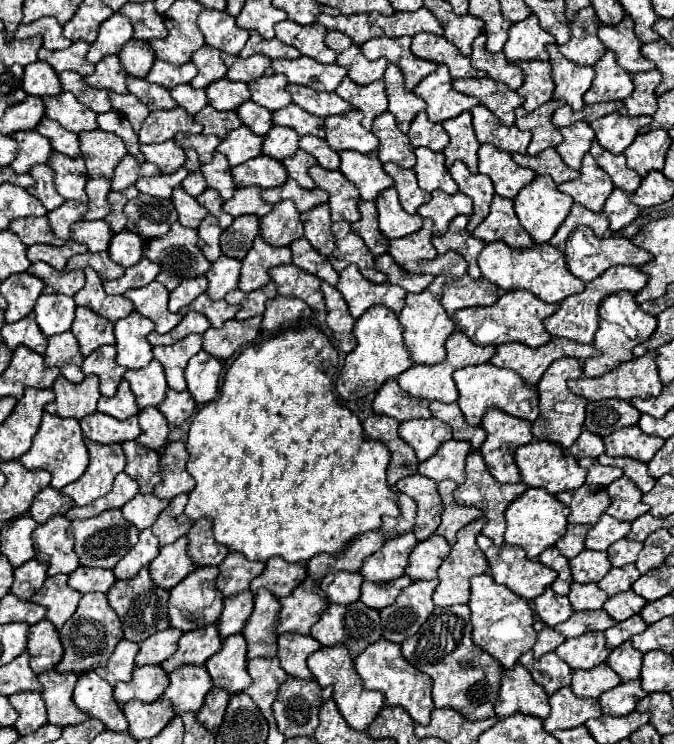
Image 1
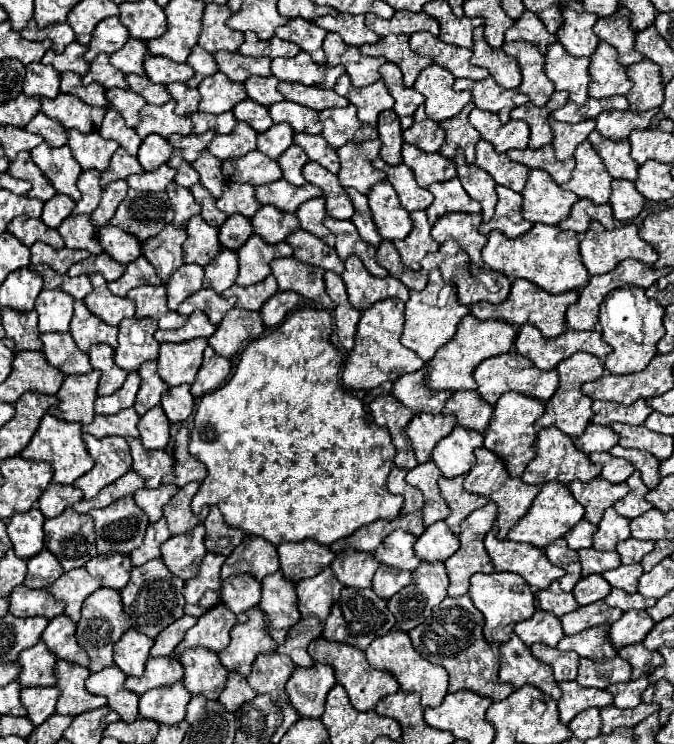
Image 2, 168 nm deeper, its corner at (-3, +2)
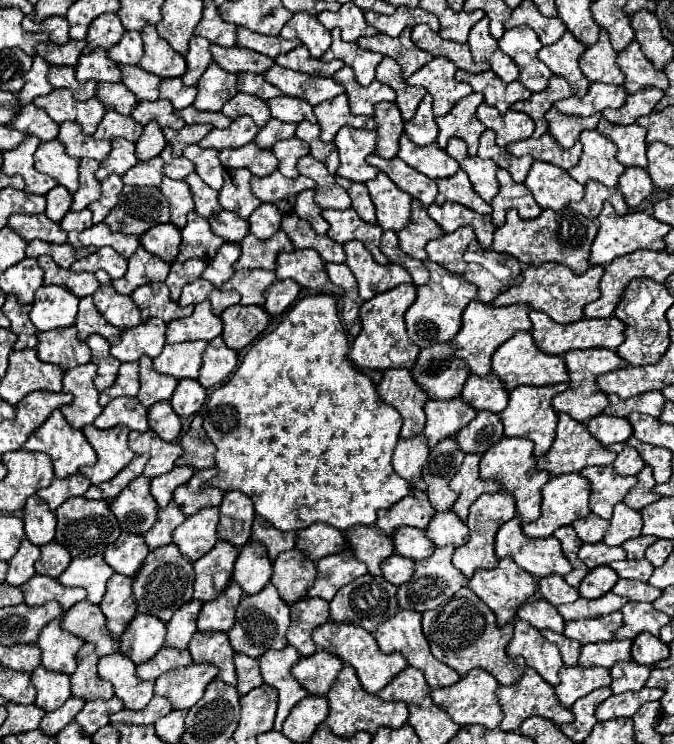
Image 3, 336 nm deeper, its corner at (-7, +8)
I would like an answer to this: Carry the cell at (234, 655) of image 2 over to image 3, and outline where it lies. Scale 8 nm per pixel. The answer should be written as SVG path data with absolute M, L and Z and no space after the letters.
M266 584L264 590L254 596L244 596L238 604L238 610L236 610L236 624L228 632L228 638L230 638L234 652L242 652L246 656L260 658L270 648L282 650L288 644L286 642L286 630L290 626L290 612L288 610L290 608L280 600L280 596L272 584Z

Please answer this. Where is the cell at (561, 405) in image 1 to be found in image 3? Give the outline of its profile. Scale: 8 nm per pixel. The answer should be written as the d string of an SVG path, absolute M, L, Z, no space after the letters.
M594 348L594 350L570 350L564 354L564 360L566 360L566 368L568 368L568 376L570 376L570 382L568 382L568 388L558 394L554 400L552 400L552 408L556 414L564 412L568 416L572 416L576 422L588 422L590 418L598 416L606 406L608 406L608 400L606 400L606 394L598 390L596 386L596 378L604 372L612 372L612 370L618 370L618 368L624 368L628 366L626 360L622 360L616 352L612 350L606 350L606 348Z

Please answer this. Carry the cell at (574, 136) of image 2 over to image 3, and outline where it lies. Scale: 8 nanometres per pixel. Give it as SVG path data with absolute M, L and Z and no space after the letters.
M550 108L546 114L546 120L550 124L550 136L560 144L562 150L570 150L584 130L596 130L600 118L602 118L600 114L594 114L588 118L566 116L554 108Z

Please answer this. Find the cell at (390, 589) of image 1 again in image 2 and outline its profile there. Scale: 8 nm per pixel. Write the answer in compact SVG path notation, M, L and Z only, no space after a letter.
M380 564L380 568L376 570L374 574L374 584L372 584L372 590L380 596L380 598L392 598L398 590L402 590L404 586L408 586L412 580L410 572L406 570L396 570L396 568L390 568L390 566L384 566Z

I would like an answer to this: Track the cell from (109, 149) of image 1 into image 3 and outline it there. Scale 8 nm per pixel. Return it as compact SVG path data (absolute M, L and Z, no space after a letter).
M62 122L58 138L64 142L66 152L74 158L94 158L102 162L112 150L110 140L96 140L86 136L78 122Z

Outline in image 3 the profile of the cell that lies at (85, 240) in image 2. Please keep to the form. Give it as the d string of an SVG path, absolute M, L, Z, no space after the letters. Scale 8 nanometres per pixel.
M88 208L82 212L68 212L60 222L60 228L68 234L68 244L72 244L74 248L82 248L78 234L90 226L92 226L92 212Z

